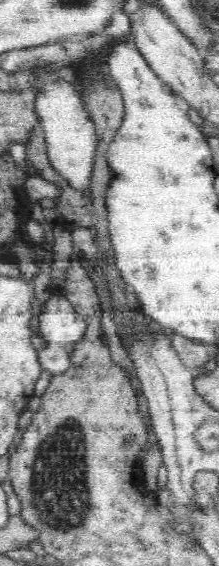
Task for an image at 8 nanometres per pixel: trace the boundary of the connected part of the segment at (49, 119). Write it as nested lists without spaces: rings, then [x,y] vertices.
[[[42,73],[35,79],[36,83],[42,81],[46,85],[43,93],[39,94],[35,102],[35,109],[42,118],[47,153],[51,163],[61,172],[61,175],[70,181],[74,188],[88,188],[90,184],[91,170],[93,168],[93,156],[96,150],[95,125],[90,119],[79,92],[74,86],[64,82],[51,84],[54,79],[62,77],[56,73]]]

